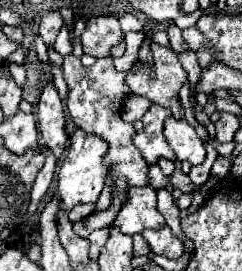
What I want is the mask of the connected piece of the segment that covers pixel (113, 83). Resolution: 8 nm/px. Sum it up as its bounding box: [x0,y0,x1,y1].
[63,54,149,186]

